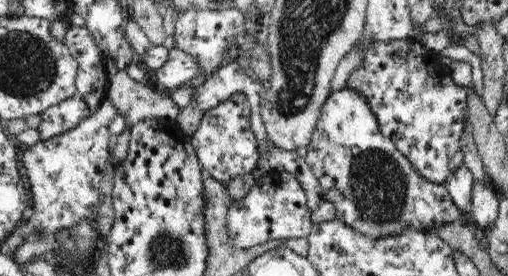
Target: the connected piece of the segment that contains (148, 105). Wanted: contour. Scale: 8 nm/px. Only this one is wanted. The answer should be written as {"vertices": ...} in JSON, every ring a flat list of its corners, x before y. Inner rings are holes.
{"vertices":[[120,69,118,74,109,77,107,80,106,98,110,99,110,102,116,105,116,108,119,110,118,114,126,117,128,121,126,130,117,137,117,143,112,151,112,155,118,161,121,161,128,154,130,130,132,130,132,126,148,118,161,118,175,121,180,114,180,108,174,103,170,95,167,93,162,94,152,82,142,83,136,81,130,76,126,69]]}

